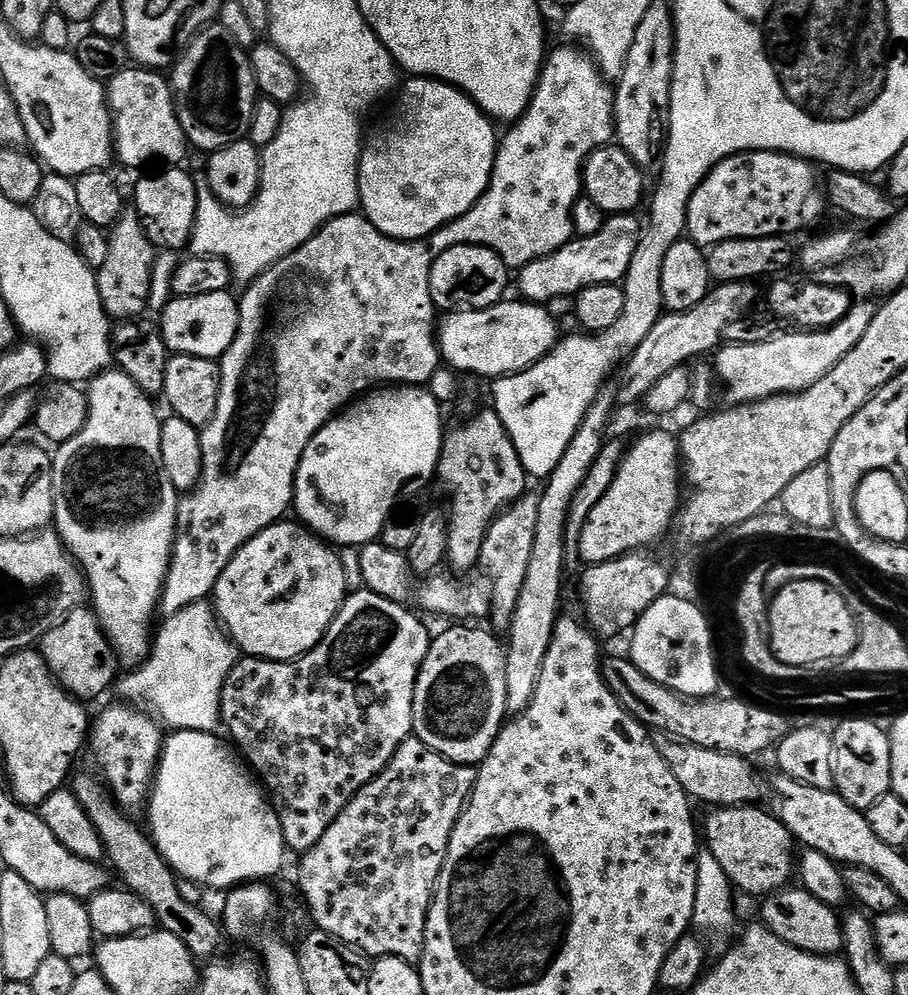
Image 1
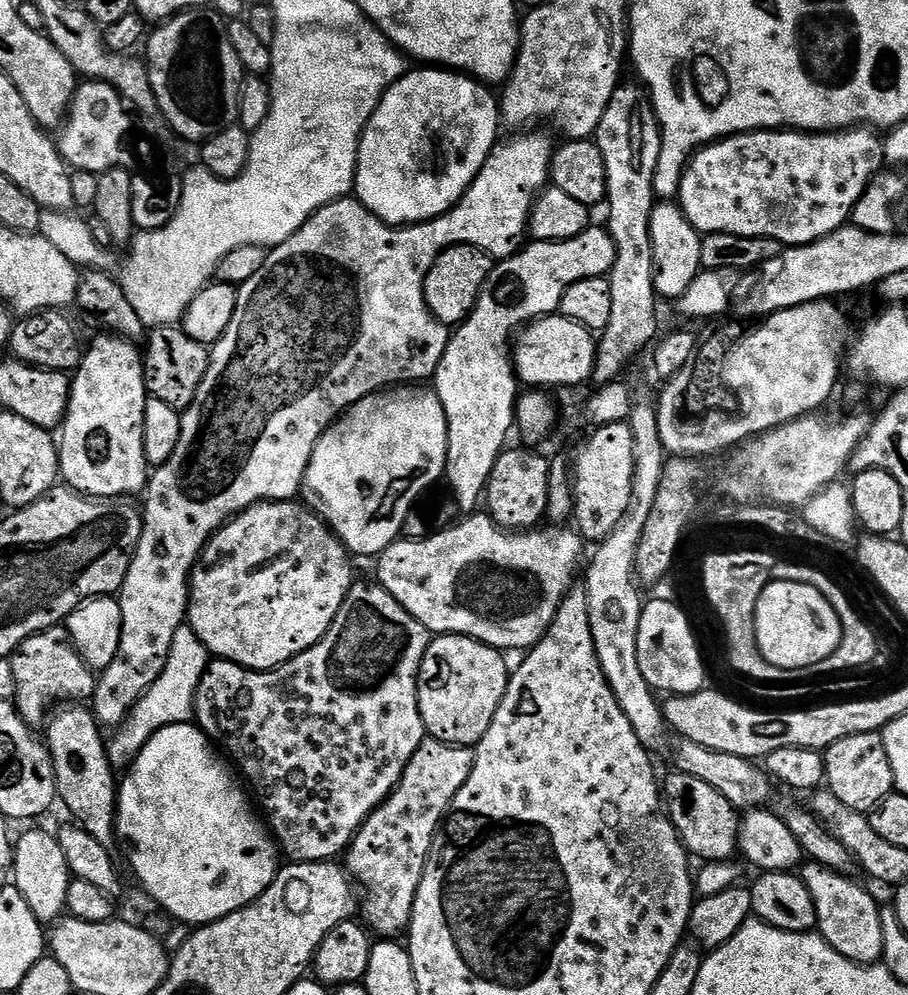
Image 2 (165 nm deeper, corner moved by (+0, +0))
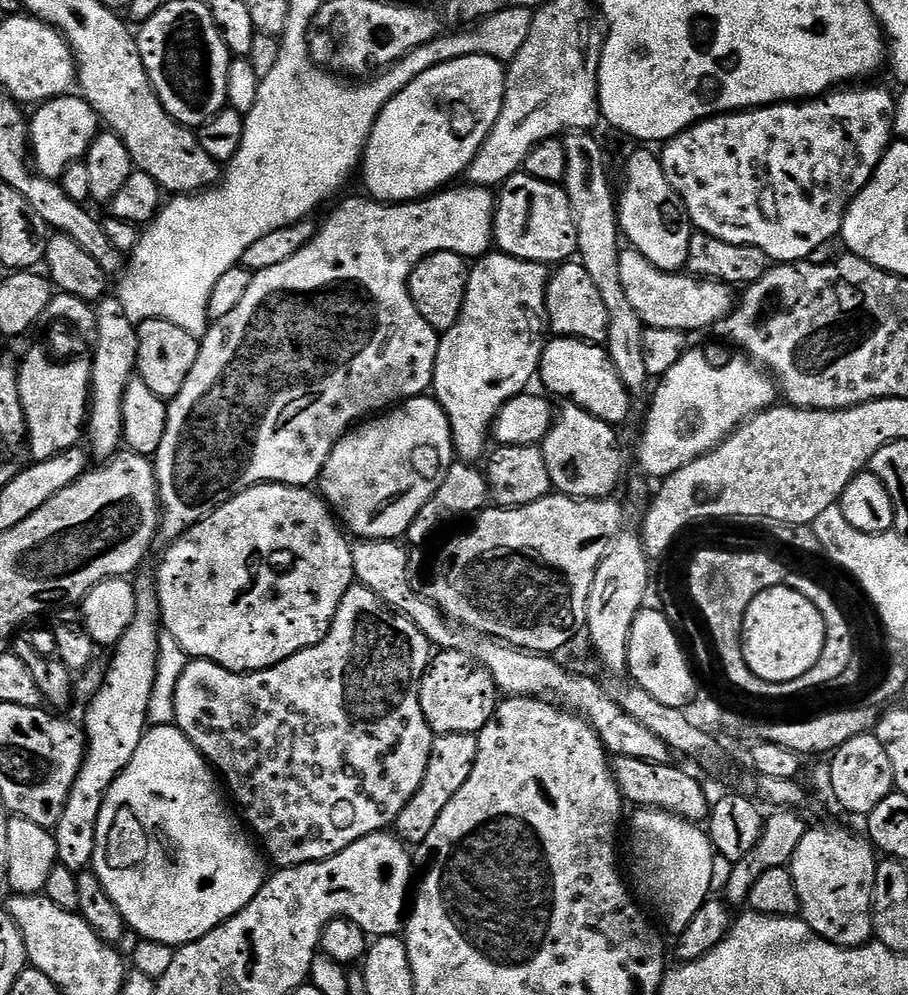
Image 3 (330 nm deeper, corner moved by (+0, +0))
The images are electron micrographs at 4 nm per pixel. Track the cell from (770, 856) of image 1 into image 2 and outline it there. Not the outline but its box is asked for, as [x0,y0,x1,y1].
[662,770,741,862]

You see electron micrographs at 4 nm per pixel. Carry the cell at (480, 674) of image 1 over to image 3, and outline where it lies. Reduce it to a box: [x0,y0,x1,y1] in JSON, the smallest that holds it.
[420,648,498,734]

